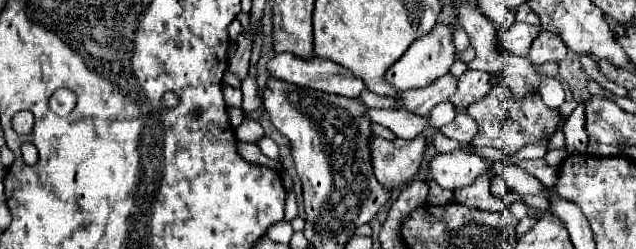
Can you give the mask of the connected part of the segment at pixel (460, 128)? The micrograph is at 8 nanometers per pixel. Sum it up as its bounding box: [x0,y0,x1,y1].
[441,114,477,144]

